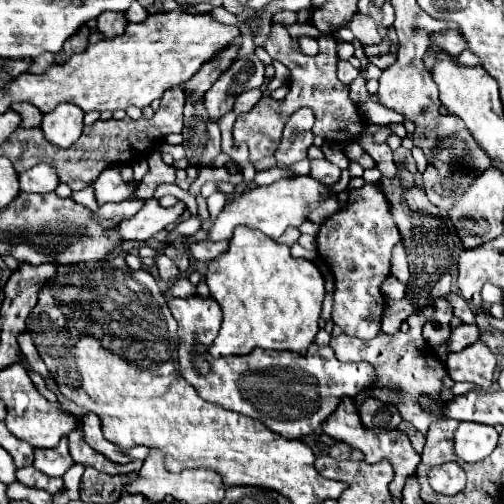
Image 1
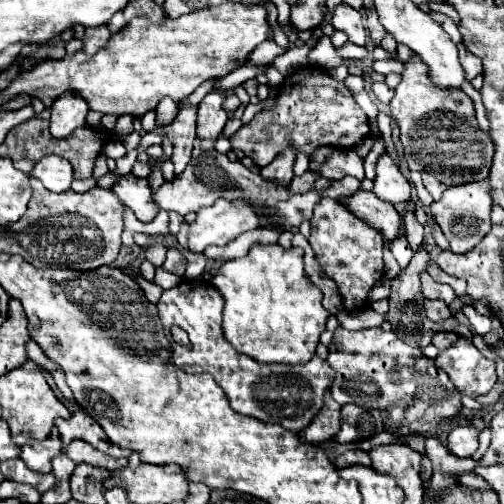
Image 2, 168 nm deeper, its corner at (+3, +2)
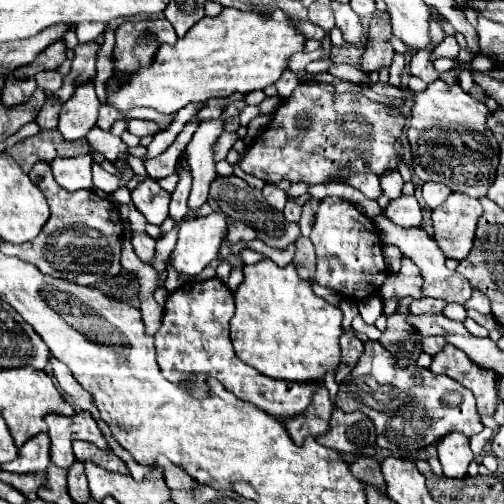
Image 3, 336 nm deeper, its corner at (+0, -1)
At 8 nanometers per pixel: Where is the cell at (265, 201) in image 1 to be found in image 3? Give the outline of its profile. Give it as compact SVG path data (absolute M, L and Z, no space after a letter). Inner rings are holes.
M217 212L181 222L177 244L169 258L173 270L187 276L197 276L211 260L217 258L225 232L225 216Z

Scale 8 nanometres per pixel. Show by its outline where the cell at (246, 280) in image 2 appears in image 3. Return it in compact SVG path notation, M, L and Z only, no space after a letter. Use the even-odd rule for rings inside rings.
M265 258L253 266L245 266L243 272L245 272L245 280L235 292L237 310L235 310L235 316L231 318L231 342L241 362L253 366L263 376L269 376L275 380L289 380L289 382L319 384L323 382L327 372L335 374L339 358L341 358L341 348L339 348L339 338L343 334L341 310L325 302L323 298L315 296L311 286L297 276L297 268L293 264L279 268L273 260Z

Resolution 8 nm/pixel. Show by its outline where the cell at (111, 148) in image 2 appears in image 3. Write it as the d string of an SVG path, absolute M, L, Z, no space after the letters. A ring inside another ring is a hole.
M83 84L75 90L73 98L61 104L59 112L59 130L65 140L85 138L87 132L97 122L99 100L95 96L93 84Z

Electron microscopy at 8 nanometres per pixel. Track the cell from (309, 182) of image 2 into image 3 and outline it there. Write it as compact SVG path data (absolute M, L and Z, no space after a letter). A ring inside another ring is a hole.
M289 198L289 200L287 200L287 206L285 206L285 210L283 210L283 216L285 216L287 222L299 222L299 218L301 218L301 208Z

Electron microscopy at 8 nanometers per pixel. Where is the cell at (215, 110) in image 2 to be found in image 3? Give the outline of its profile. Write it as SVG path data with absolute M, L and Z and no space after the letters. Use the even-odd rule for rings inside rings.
M203 120L185 148L187 164L193 176L193 188L189 194L189 210L197 210L207 202L209 184L217 176L213 162L213 144L223 132L221 120Z

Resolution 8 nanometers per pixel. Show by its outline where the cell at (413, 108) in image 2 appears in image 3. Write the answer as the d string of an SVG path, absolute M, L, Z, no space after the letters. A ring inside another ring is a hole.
M437 80L425 92L417 92L407 138L413 154L413 170L419 180L443 182L451 190L473 198L485 196L499 164L499 146L487 128L489 116L491 110L461 90L461 86L447 86L443 80Z

